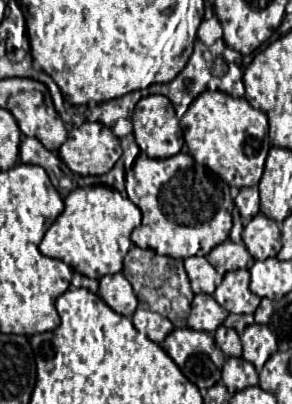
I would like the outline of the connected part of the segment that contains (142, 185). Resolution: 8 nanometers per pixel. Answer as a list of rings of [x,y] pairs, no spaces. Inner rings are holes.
[[[133,134],[121,138],[120,144],[126,193],[142,212],[142,224],[132,232],[132,242],[136,246],[184,260],[188,256],[206,256],[214,246],[228,238],[232,216],[224,208],[224,194],[208,172],[196,172],[194,184],[194,160],[190,154],[180,152],[170,158],[154,160],[140,150]]]

